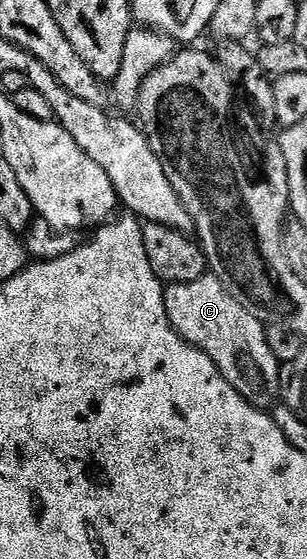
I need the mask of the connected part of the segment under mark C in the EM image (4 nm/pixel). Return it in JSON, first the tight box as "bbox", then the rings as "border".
{"bbox":[164,275,283,411],"border":[[[212,275],[200,277],[191,283],[165,285],[164,291],[167,319],[173,330],[188,345],[194,345],[199,351],[207,354],[215,363],[219,375],[223,375],[223,379],[227,379],[227,383],[231,387],[235,387],[235,391],[239,391],[239,395],[243,395],[243,399],[247,403],[251,403],[251,407],[266,411],[272,410],[278,404],[281,395],[283,365],[282,362],[278,361],[277,356],[271,351],[271,347],[267,343],[265,322],[255,319],[255,315],[251,315],[251,311],[247,311],[247,307],[240,305],[227,291],[227,287],[223,287],[221,280]]]}

